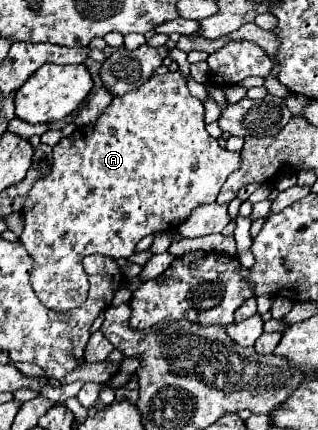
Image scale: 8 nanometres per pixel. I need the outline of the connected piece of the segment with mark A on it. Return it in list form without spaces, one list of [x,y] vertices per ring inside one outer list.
[[[179,71],[175,73],[165,73],[165,75],[155,75],[151,77],[147,83],[143,83],[139,89],[135,91],[129,91],[121,97],[115,97],[111,101],[111,105],[99,115],[99,119],[93,123],[93,125],[83,125],[83,127],[77,127],[69,137],[61,139],[55,147],[53,147],[53,159],[51,159],[51,173],[49,175],[43,175],[41,179],[37,179],[27,195],[27,201],[25,201],[23,211],[23,219],[25,219],[25,229],[19,237],[19,241],[23,243],[23,247],[27,249],[27,253],[31,255],[33,259],[33,271],[31,271],[31,285],[33,285],[33,291],[35,295],[41,299],[41,303],[49,309],[55,309],[55,311],[67,311],[67,309],[73,309],[73,307],[79,307],[85,299],[87,299],[87,289],[85,285],[87,283],[87,275],[83,273],[83,257],[85,255],[91,255],[91,253],[99,253],[99,255],[107,255],[107,257],[129,257],[131,253],[135,253],[135,245],[147,237],[147,235],[153,235],[153,233],[163,233],[163,231],[169,231],[169,229],[175,229],[179,223],[183,223],[189,213],[199,207],[199,205],[205,205],[205,203],[213,203],[217,199],[217,193],[221,189],[221,185],[225,183],[225,179],[239,169],[241,165],[241,155],[239,153],[233,153],[233,151],[227,151],[223,147],[219,147],[217,139],[213,139],[207,131],[205,131],[205,123],[203,123],[203,103],[199,99],[195,99],[189,89],[187,89],[187,83],[185,79],[179,75]]]

